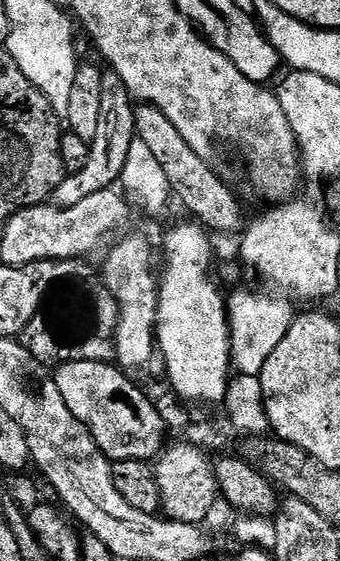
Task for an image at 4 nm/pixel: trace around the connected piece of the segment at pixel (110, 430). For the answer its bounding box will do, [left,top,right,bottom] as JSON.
[53,357,167,462]

